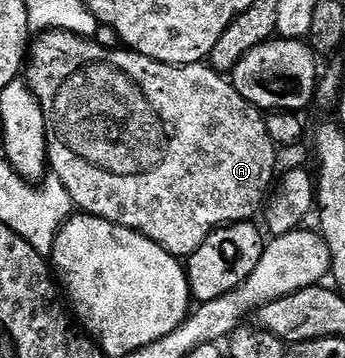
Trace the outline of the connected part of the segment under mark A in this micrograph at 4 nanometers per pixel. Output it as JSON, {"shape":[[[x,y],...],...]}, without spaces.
{"shape":[[[95,40],[90,52],[86,50],[86,58],[110,58],[126,70],[132,70],[138,82],[142,82],[148,90],[154,106],[160,104],[164,116],[168,118],[168,122],[172,122],[172,128],[160,150],[158,166],[146,176],[138,178],[109,176],[90,168],[74,154],[70,154],[64,146],[46,146],[49,169],[67,189],[73,205],[79,211],[94,214],[98,218],[116,223],[117,226],[148,236],[148,240],[160,244],[168,253],[179,256],[196,253],[210,234],[231,222],[251,221],[255,217],[253,214],[257,215],[263,209],[275,185],[274,169],[278,166],[279,151],[268,136],[263,111],[244,100],[233,81],[219,74],[209,64],[169,66],[125,48],[111,48],[108,52],[102,52],[102,45],[101,41]]]}

